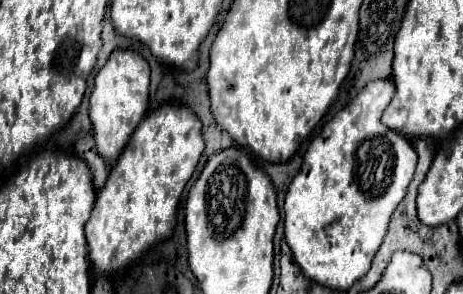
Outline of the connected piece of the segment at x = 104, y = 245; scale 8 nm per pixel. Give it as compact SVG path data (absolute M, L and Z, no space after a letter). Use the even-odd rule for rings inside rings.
M179 102L163 104L157 110L149 112L139 122L139 128L135 128L127 148L119 156L117 164L111 168L109 178L97 196L91 218L85 224L85 238L87 238L89 260L91 260L93 268L97 268L105 274L115 272L115 270L131 264L135 258L139 258L143 252L147 252L155 242L171 236L171 232L175 228L175 214L177 214L177 204L179 204L181 192L183 192L185 184L191 180L203 148L205 148L205 144L201 138L201 122L185 104L179 104Z

